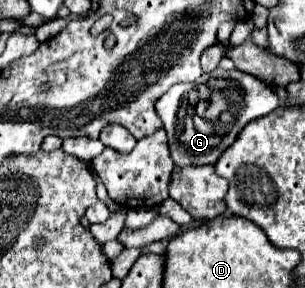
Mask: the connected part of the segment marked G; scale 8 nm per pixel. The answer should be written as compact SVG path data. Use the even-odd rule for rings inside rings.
M213 71L207 73L203 79L195 81L195 83L177 83L173 85L157 103L155 103L155 111L163 121L163 127L167 131L169 137L169 147L171 147L171 155L175 165L183 167L183 165L205 165L205 163L217 163L217 159L221 157L221 153L237 139L237 135L241 133L241 129L251 123L253 119L265 117L271 111L275 111L279 107L279 97L273 93L271 85L261 83L259 79L253 79L253 75L245 75L239 71ZM209 79L223 79L221 91L215 93L215 97L211 97L211 105L215 105L215 99L219 97L225 99L221 105L221 111L217 115L211 117L197 117L195 107L191 103L191 89L195 89L201 83L209 83Z

